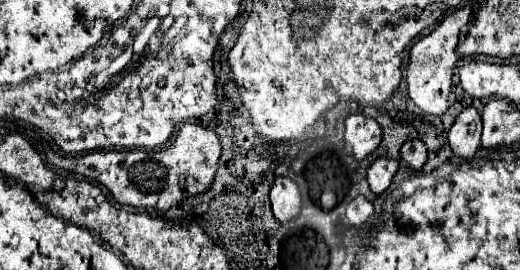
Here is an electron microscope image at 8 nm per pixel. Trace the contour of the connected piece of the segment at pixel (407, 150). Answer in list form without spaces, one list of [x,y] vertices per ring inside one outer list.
[[[414,139],[414,141],[406,141],[402,145],[402,159],[414,169],[414,171],[420,171],[422,165],[426,163],[426,145],[420,141],[420,139]]]

